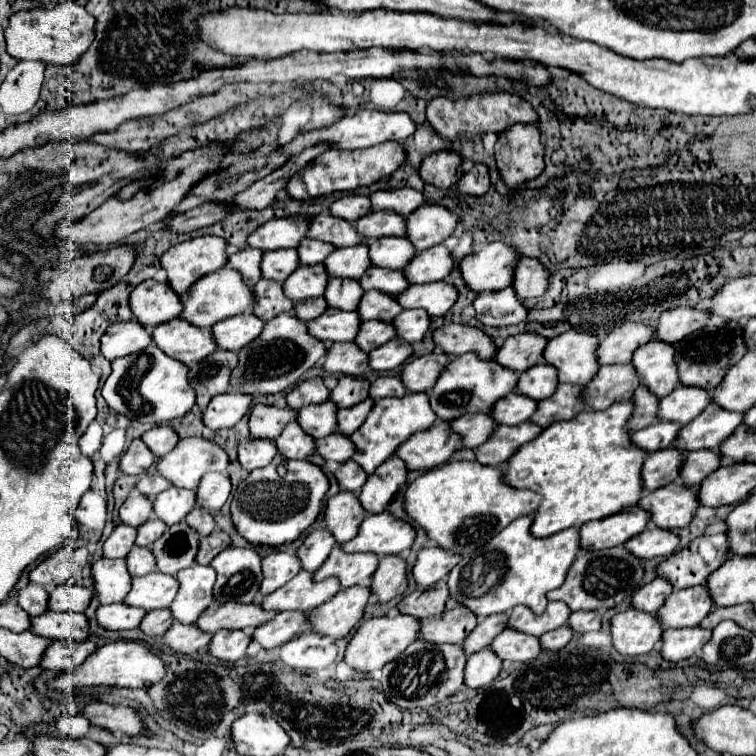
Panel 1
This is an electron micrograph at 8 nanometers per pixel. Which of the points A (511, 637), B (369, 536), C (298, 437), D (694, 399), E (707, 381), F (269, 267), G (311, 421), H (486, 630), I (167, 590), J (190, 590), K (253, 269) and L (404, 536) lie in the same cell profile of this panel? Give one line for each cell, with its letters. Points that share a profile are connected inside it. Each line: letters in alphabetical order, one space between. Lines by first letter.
A
B L
C
D
E
F
G
H
I
J
K

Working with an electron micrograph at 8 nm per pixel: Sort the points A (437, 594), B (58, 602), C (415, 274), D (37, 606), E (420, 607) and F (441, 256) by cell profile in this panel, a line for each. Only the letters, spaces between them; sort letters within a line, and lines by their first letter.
A E
B
C F
D

